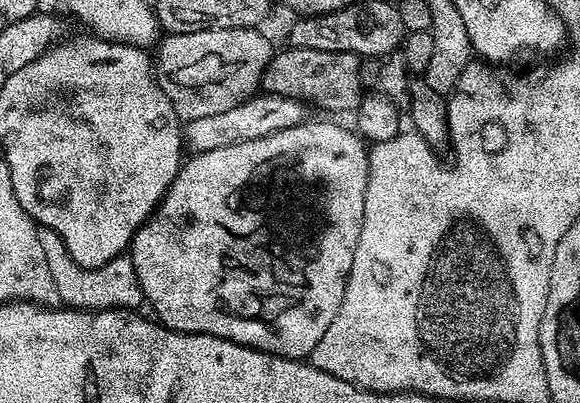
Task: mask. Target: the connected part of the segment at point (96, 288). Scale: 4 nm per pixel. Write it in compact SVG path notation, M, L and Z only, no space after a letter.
M45 230L40 233L43 251L50 266L52 281L58 291L60 303L67 308L79 308L86 312L107 312L110 310L137 310L143 304L145 295L137 281L135 268L127 254L115 257L98 268L80 268L69 257L63 242L53 232Z

